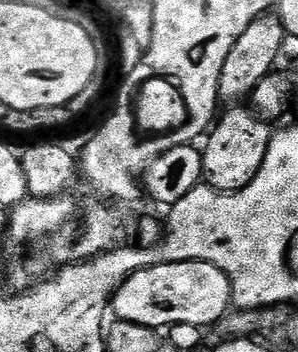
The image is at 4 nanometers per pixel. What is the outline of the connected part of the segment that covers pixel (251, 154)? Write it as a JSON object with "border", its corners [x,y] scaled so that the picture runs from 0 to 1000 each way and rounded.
{"border":[[[799,295],[762,310],[772,315],[758,327],[748,321],[721,344],[678,426],[678,489],[688,514],[705,514],[701,526],[735,545],[822,534],[859,500],[859,489],[872,489],[872,466],[886,466],[886,443],[899,432],[913,389],[909,349],[869,332],[849,310],[822,313],[812,301],[822,298]]]}

